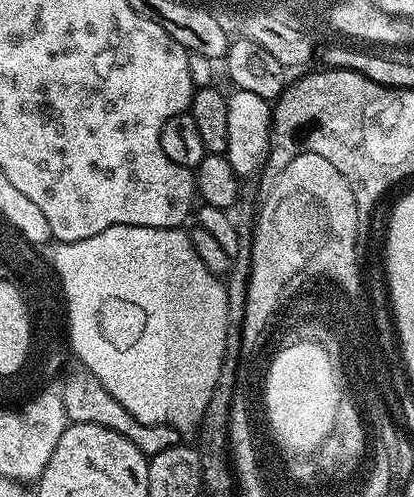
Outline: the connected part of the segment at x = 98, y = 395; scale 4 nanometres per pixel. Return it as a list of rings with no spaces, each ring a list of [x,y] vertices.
[[[84,369],[76,370],[71,372],[66,377],[65,384],[59,387],[65,418],[69,423],[103,425],[107,429],[127,437],[127,441],[131,441],[131,445],[135,445],[135,449],[142,451],[146,457],[163,453],[163,449],[182,446],[183,435],[177,428],[171,425],[149,425],[139,421],[134,414],[123,409],[123,405],[119,405],[119,401],[115,401],[115,397],[111,397],[111,393],[107,393],[107,389],[103,389],[99,377],[95,377],[90,371]]]

